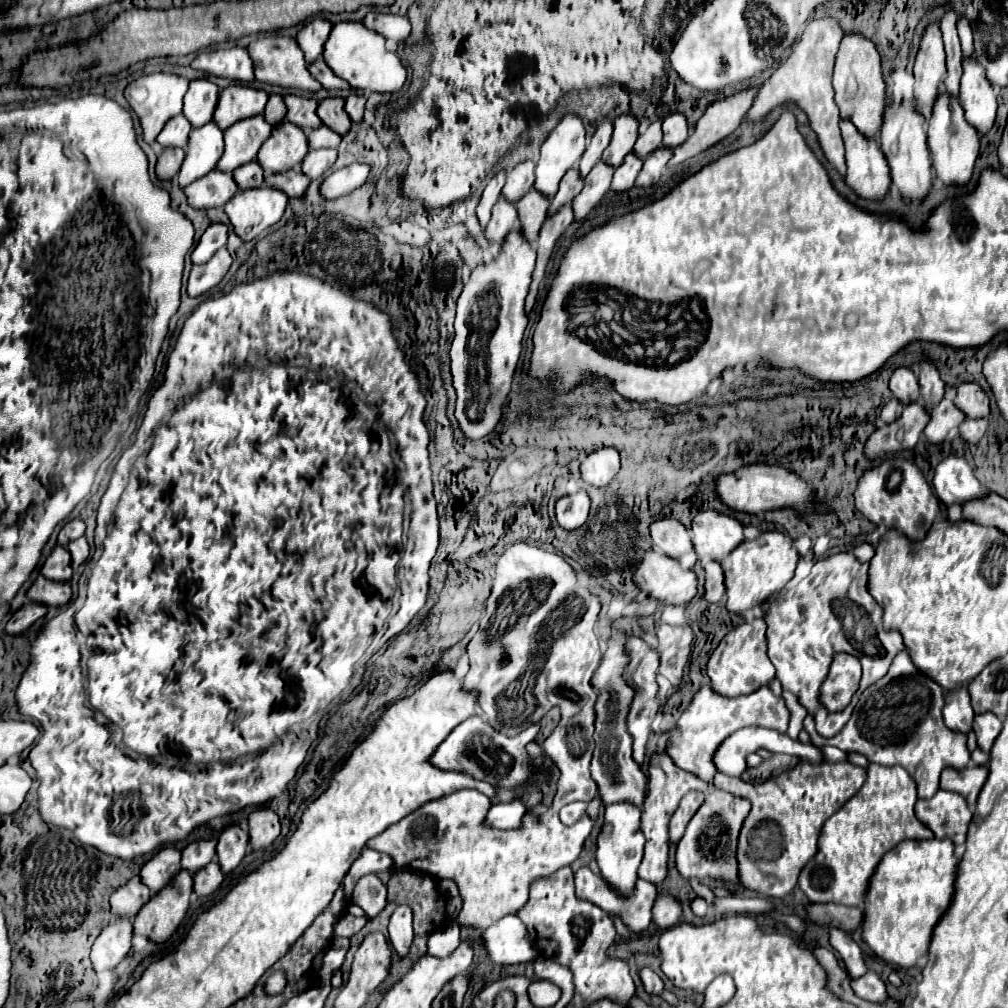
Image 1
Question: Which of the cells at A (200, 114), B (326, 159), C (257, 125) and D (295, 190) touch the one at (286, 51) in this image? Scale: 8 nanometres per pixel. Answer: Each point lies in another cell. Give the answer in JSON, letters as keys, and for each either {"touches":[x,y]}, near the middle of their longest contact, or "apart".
{"A":"apart","B":"apart","C":"apart","D":"apart"}

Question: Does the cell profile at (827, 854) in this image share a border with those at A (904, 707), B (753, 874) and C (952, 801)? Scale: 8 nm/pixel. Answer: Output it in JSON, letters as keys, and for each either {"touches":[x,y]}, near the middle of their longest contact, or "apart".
{"A":{"touches":[904,769]},"B":{"touches":[822,826]},"C":{"touches":[920,820]}}

